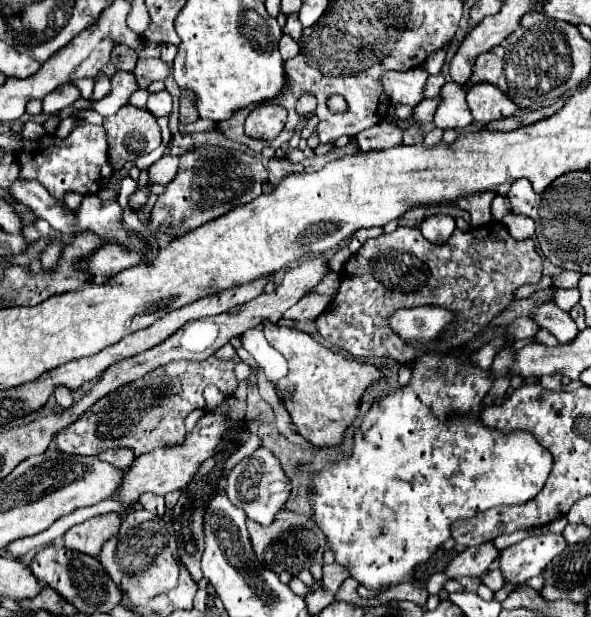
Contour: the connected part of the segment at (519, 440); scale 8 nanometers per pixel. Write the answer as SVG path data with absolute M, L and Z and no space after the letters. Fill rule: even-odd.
M419 307L419 309L399 309L393 317L391 317L391 329L395 333L399 333L403 339L413 339L419 343L421 349L427 349L423 351L423 355L417 357L415 365L413 365L413 379L409 381L407 387L403 389L397 389L391 397L387 397L381 405L373 407L365 417L363 417L363 423L361 427L357 429L355 433L355 447L353 447L353 455L343 459L341 463L333 463L329 465L327 469L323 469L319 473L319 477L313 481L315 485L315 521L317 525L321 527L321 531L327 535L327 541L331 545L331 549L335 551L335 561L343 567L347 567L351 571L351 577L357 579L363 587L367 587L369 591L373 593L379 593L379 587L383 583L389 583L389 585L397 585L397 583L405 583L405 581L413 581L413 569L415 565L419 563L425 563L433 553L435 549L445 541L449 539L449 527L451 523L457 520L468 519L475 516L475 513L479 511L486 511L491 507L497 507L497 505L521 505L527 501L533 499L549 471L551 471L551 465L553 465L553 457L547 449L543 449L535 437L527 431L515 431L515 433L497 433L495 429L487 429L483 425L479 425L479 413L481 413L481 401L483 401L483 395L489 391L491 387L491 379L489 379L489 371L481 371L481 369L475 369L469 365L467 357L457 357L457 353L453 355L435 355L435 353L429 353L429 343L435 343L435 339L439 337L439 333L451 323L451 313L447 309L441 309L441 307ZM449 413L455 413L455 417L449 421Z

